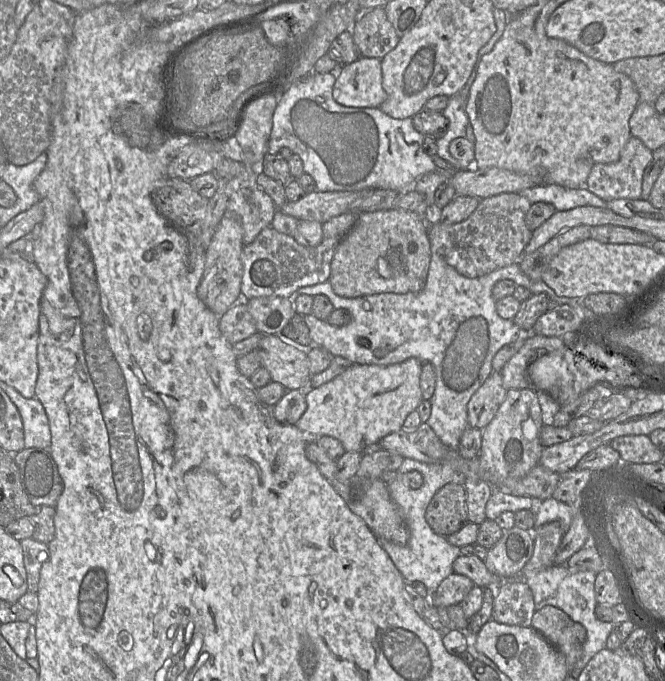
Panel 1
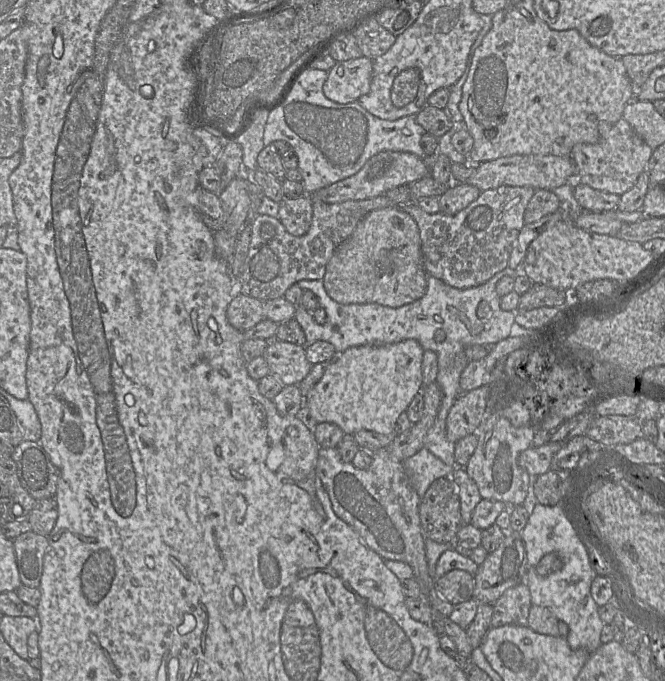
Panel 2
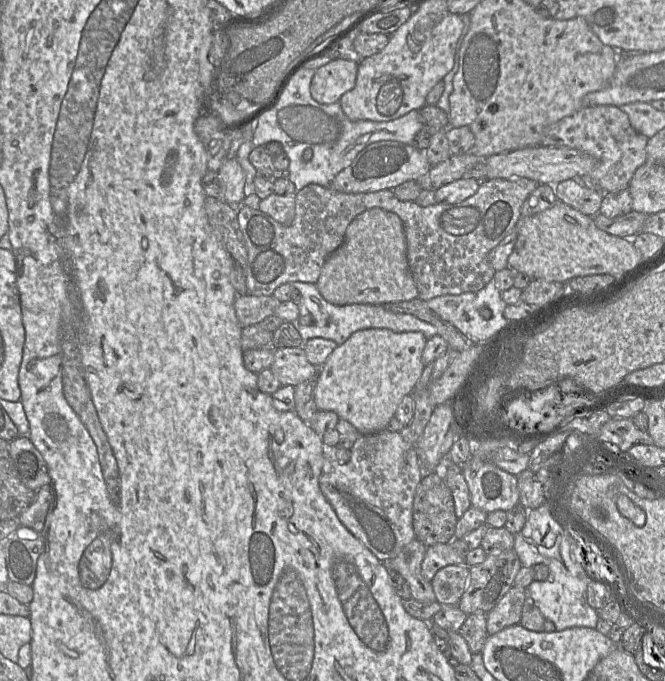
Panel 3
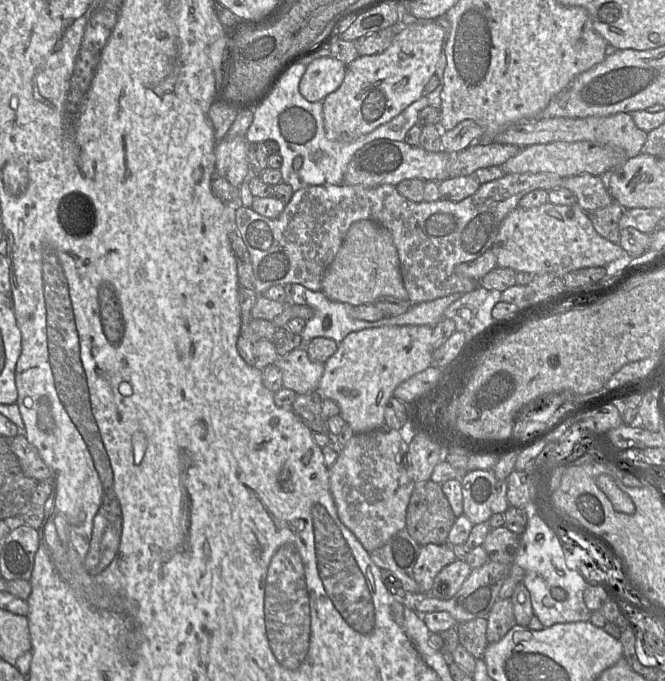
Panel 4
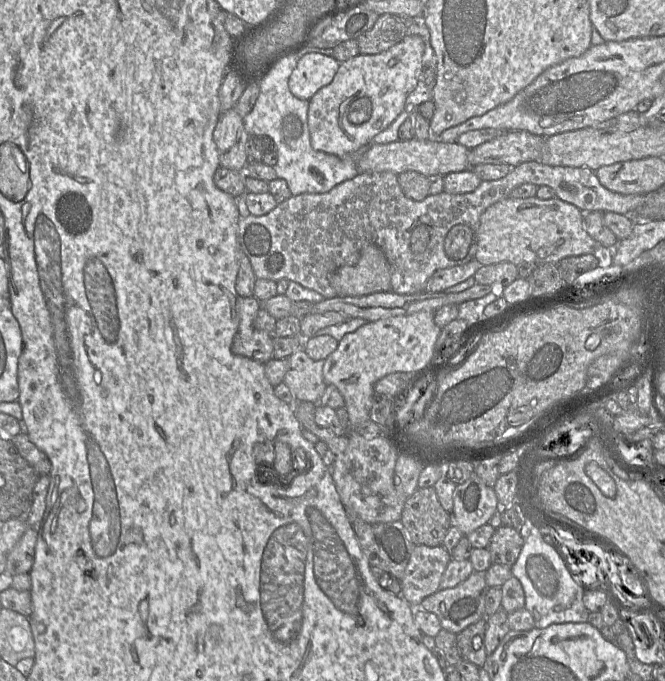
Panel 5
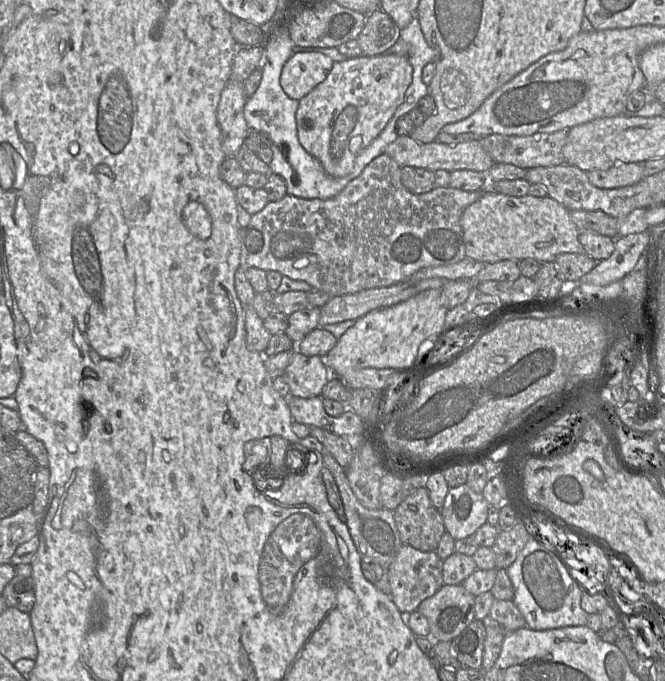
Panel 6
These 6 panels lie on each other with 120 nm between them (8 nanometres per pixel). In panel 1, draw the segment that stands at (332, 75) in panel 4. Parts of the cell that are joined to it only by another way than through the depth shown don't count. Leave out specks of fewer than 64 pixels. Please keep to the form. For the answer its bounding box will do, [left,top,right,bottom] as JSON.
[333,57,387,108]

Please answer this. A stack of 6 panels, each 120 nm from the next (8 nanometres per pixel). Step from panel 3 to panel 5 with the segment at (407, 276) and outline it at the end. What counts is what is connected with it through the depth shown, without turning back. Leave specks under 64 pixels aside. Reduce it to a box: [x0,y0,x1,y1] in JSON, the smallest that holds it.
[330,245,391,297]

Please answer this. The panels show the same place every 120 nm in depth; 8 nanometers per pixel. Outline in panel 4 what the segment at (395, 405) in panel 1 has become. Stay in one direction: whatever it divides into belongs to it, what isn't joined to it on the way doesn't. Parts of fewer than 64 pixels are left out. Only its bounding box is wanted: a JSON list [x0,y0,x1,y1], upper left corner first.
[316,325,434,433]

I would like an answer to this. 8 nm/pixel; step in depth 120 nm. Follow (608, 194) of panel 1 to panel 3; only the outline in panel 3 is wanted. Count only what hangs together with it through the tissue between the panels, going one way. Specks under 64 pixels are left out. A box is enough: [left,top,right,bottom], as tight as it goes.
[541,105,649,193]

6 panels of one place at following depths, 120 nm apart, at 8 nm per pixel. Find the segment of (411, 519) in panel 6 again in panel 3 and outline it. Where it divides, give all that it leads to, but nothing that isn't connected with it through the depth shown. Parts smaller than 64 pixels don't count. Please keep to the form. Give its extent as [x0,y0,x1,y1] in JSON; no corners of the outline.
[413,473,457,547]

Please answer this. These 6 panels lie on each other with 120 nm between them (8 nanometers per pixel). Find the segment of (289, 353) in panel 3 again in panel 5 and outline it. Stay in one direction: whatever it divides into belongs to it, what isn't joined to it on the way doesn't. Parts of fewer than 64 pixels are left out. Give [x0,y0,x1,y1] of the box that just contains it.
[283,349,327,403]

